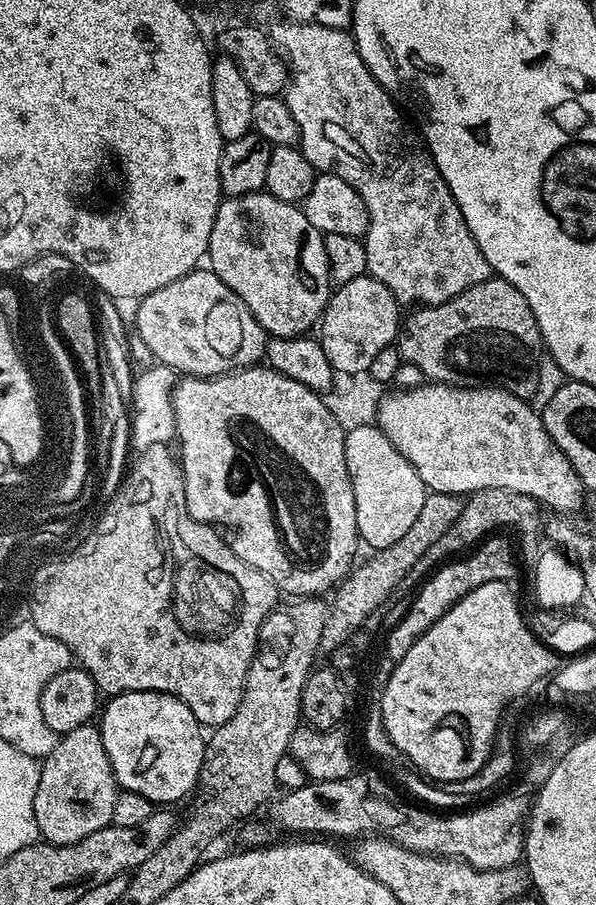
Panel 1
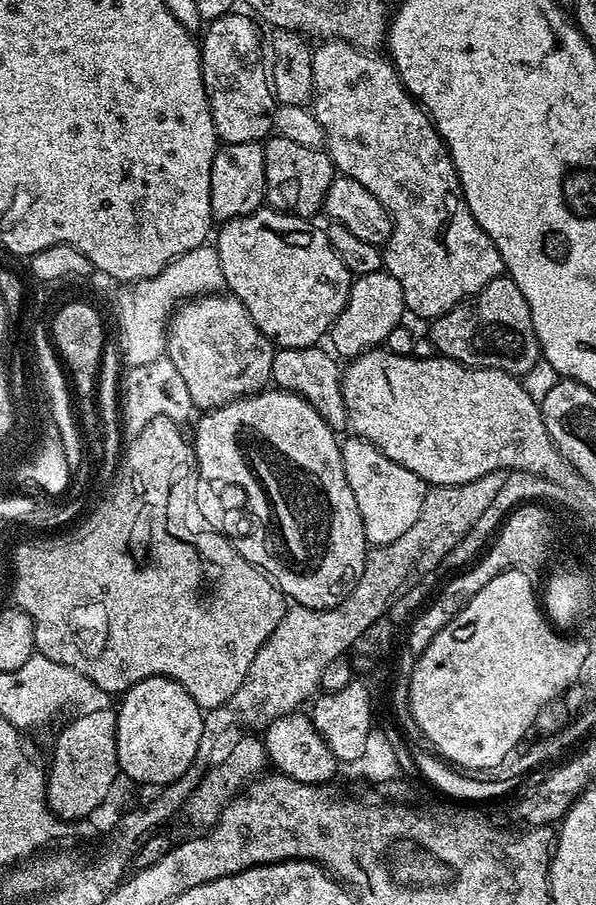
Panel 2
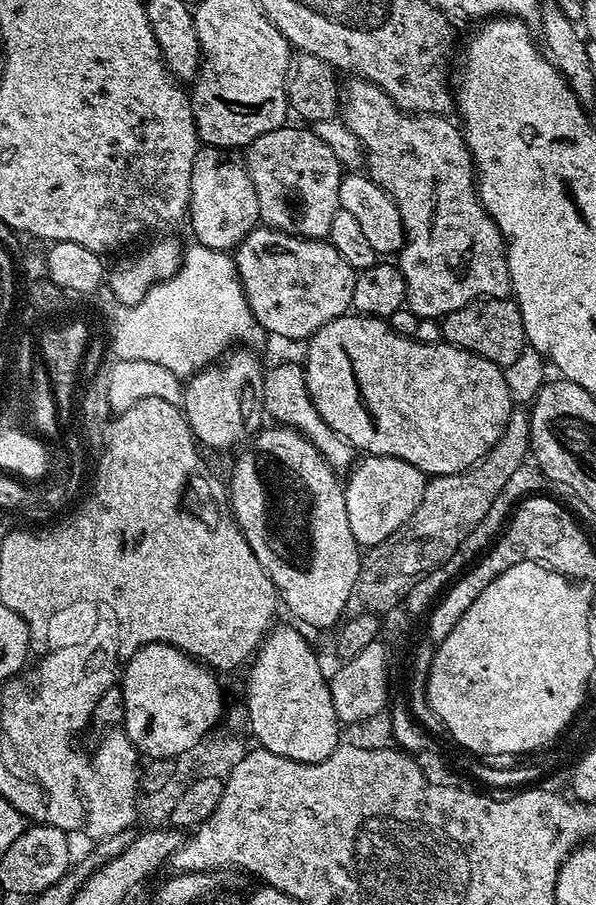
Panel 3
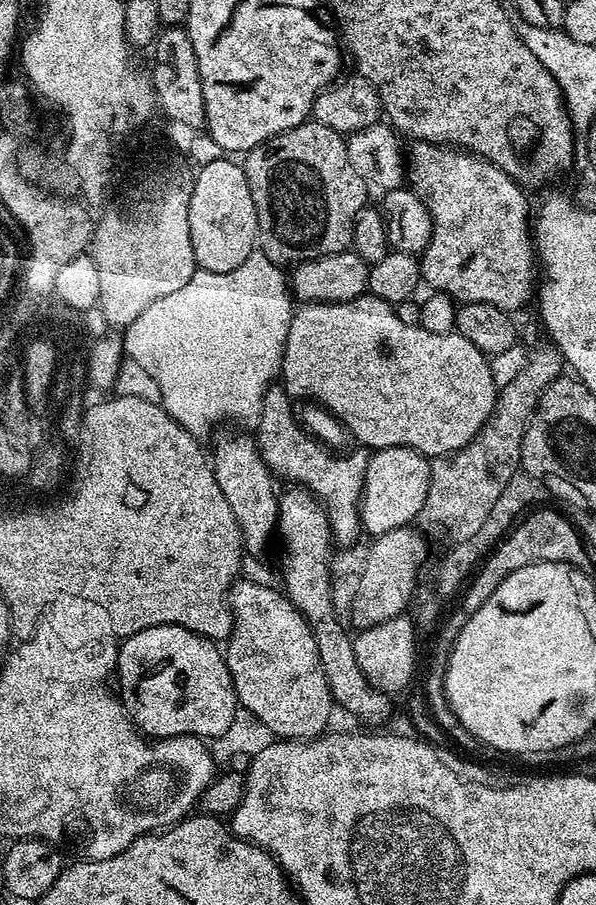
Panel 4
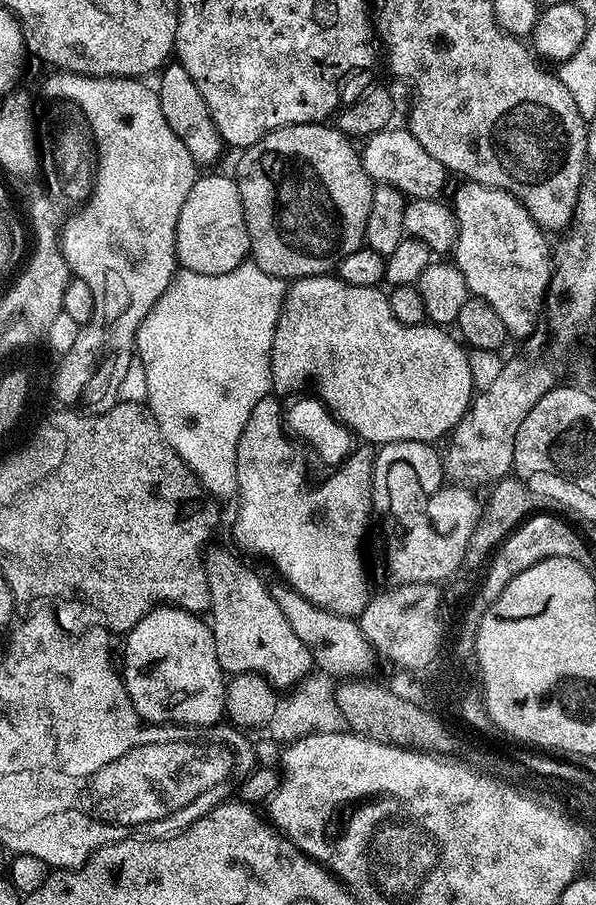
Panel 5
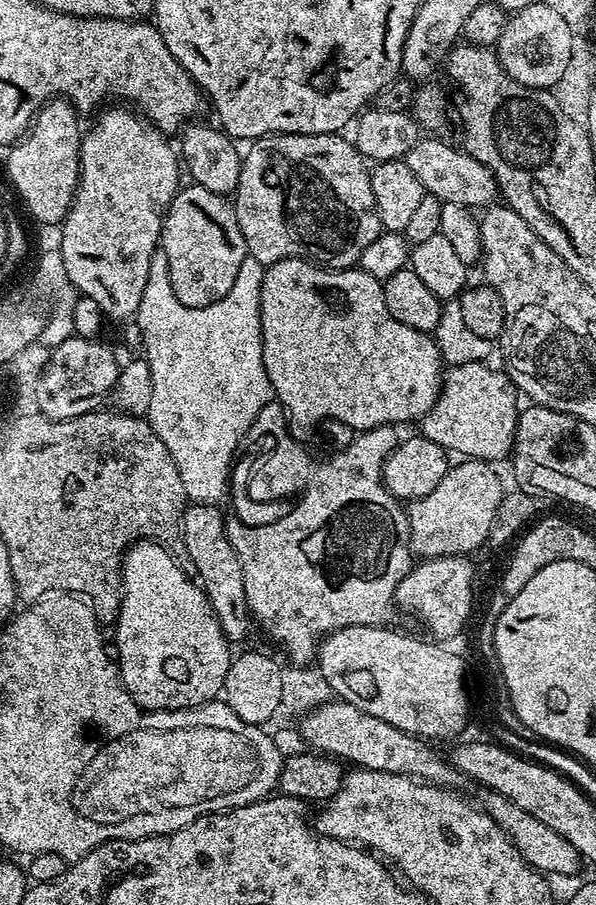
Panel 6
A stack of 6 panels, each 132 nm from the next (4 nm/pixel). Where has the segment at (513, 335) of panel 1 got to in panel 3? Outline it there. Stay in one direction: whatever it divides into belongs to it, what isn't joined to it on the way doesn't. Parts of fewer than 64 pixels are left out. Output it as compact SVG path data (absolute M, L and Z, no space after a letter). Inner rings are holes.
M515 299L475 300L448 313L439 321L443 343L452 344L467 352L478 354L500 368L508 368L526 346L522 314Z

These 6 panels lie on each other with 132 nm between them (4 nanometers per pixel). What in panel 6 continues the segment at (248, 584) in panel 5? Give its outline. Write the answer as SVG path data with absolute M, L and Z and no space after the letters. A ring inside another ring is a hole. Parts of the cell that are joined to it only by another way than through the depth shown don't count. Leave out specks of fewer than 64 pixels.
M189 503L184 509L182 541L184 540L184 548L188 551L189 562L196 567L198 583L204 589L206 598L218 618L220 629L229 641L236 642L247 634L248 624L250 628L250 613L240 559L232 539L228 537L226 516L223 516L220 510L214 504Z

